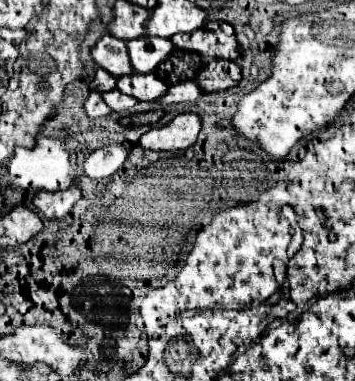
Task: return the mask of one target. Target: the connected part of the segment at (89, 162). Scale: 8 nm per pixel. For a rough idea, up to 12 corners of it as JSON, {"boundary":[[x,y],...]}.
{"boundary":[[108,145],[90,153],[84,173],[110,177],[122,167],[128,149]]}

